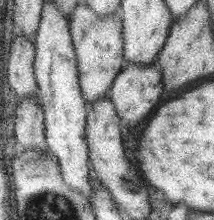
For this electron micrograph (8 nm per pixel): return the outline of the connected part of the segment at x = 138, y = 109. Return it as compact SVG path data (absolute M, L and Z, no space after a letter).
M133 62L126 64L124 70L115 77L112 89L109 92L109 98L113 102L119 118L133 128L137 126L143 118L147 118L159 104L161 94L165 89L163 84L163 74L160 68L155 68L155 62L152 64L133 64Z

